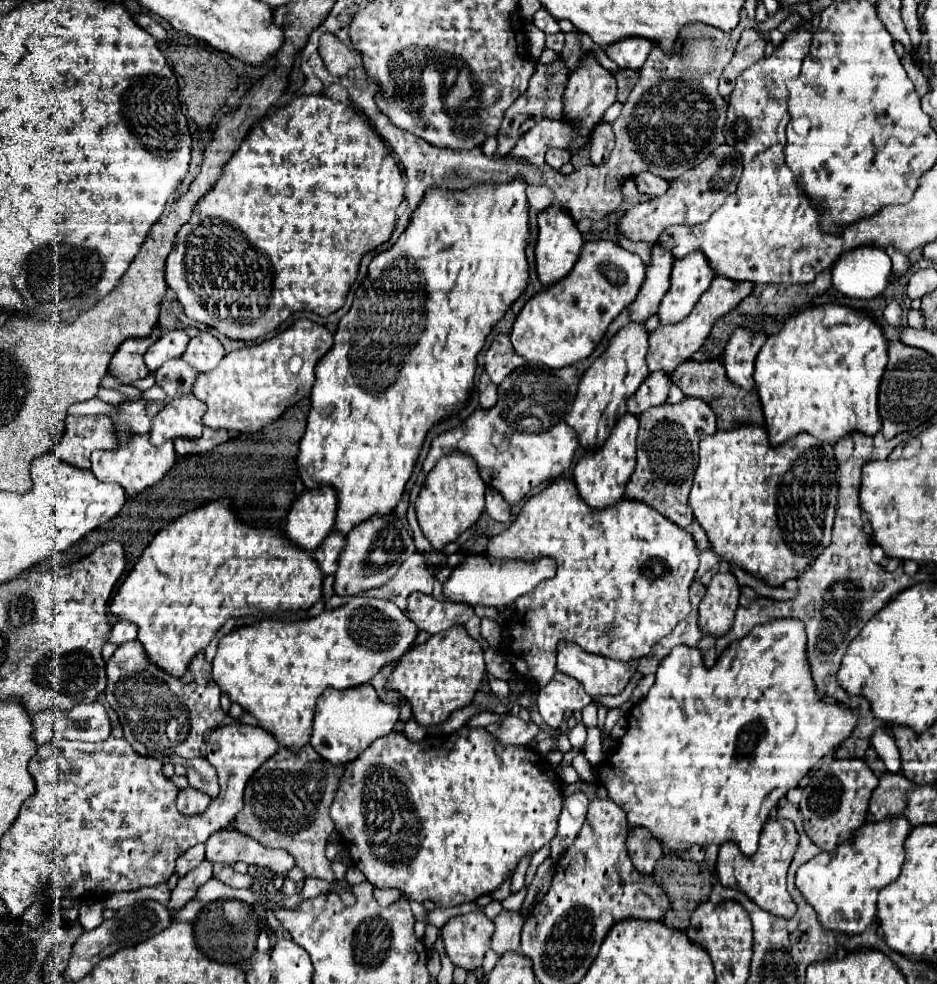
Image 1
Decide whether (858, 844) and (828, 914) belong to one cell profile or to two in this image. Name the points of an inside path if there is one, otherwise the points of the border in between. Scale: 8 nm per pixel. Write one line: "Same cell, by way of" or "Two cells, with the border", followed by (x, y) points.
Same cell, by way of (872, 861), (869, 869), (838, 893)

